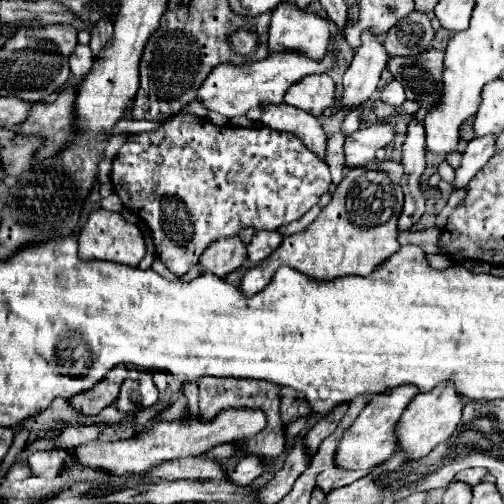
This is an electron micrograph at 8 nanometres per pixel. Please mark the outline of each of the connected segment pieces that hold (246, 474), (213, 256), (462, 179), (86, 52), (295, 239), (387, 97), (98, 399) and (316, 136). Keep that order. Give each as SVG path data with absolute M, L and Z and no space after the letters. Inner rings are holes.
M244 456L232 470L232 478L236 484L250 484L258 476L262 476L262 472L264 472L264 466L258 456Z
M238 236L230 240L216 240L204 254L198 264L200 272L212 272L218 278L224 278L228 272L234 272L246 260L246 248Z
M494 134L472 138L468 142L466 152L462 154L462 164L456 170L454 186L464 188L486 166L486 162L494 156L494 152L496 152L496 136Z
M78 44L76 50L70 56L70 70L72 70L72 74L76 78L84 78L84 76L90 74L92 64L94 64L94 56L92 56L90 48L84 46L84 44Z
M374 158L362 168L346 172L344 180L336 186L332 202L322 208L320 216L304 230L292 236L284 236L284 242L264 262L246 270L240 292L248 298L260 292L274 276L280 266L290 266L312 280L328 282L342 276L366 276L382 260L392 256L398 244L398 216L402 212L402 190L400 190L402 166L392 160Z
M392 80L390 84L386 84L386 86L382 88L382 98L380 98L380 100L386 102L386 104L394 104L394 106L402 104L402 102L406 100L406 92L404 92L402 82Z
M116 366L112 368L104 380L100 380L92 390L80 392L72 398L72 406L78 408L82 414L98 414L106 406L114 404L118 398L118 390L122 380L128 378L128 368L126 366Z
M278 104L278 106L266 106L264 108L262 122L266 126L274 128L274 130L292 132L318 158L326 156L328 136L326 136L324 128L322 128L322 122L316 116L312 116L312 114L304 112L304 110L298 110L294 106L288 106L288 104Z

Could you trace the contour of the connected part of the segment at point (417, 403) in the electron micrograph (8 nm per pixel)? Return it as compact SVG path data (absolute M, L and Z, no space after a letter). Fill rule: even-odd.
M450 380L444 384L438 384L430 392L418 394L410 402L410 406L404 410L404 414L398 422L398 446L408 452L410 460L430 454L440 442L448 440L456 432L460 418L462 418L462 408L464 408L462 396L456 392L454 382L450 382Z

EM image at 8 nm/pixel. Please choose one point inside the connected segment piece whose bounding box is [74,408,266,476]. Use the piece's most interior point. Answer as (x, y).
(164, 441)

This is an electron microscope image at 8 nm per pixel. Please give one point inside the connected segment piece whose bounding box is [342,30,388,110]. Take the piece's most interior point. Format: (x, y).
(361, 79)

